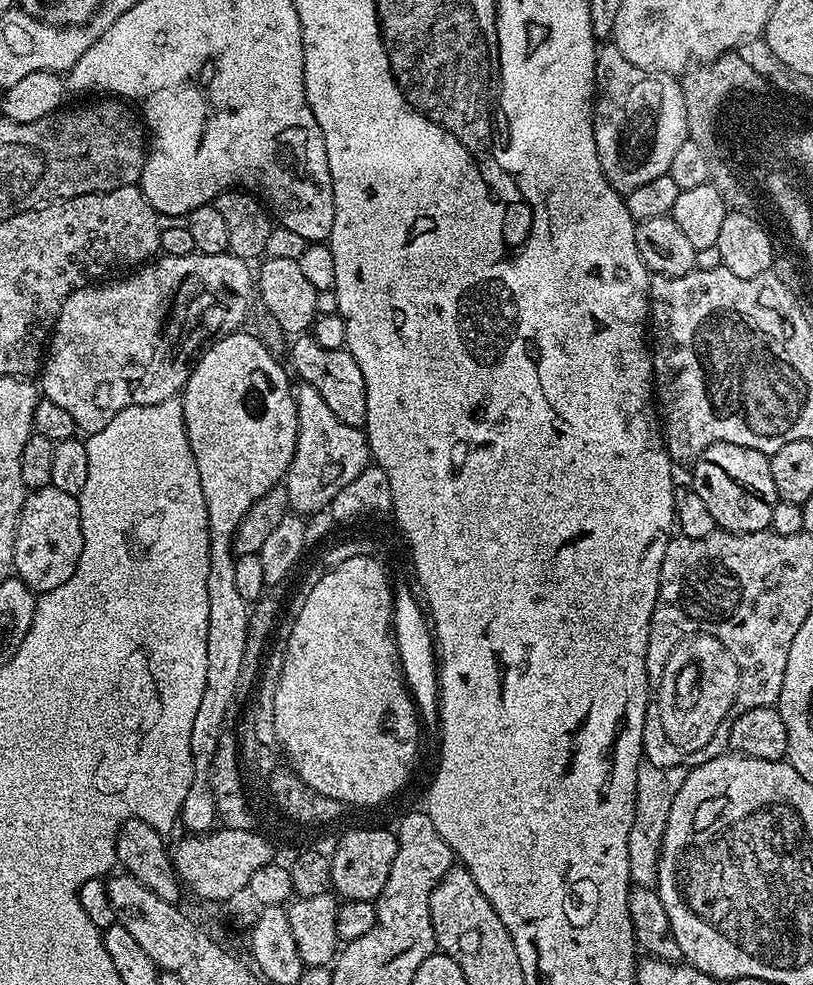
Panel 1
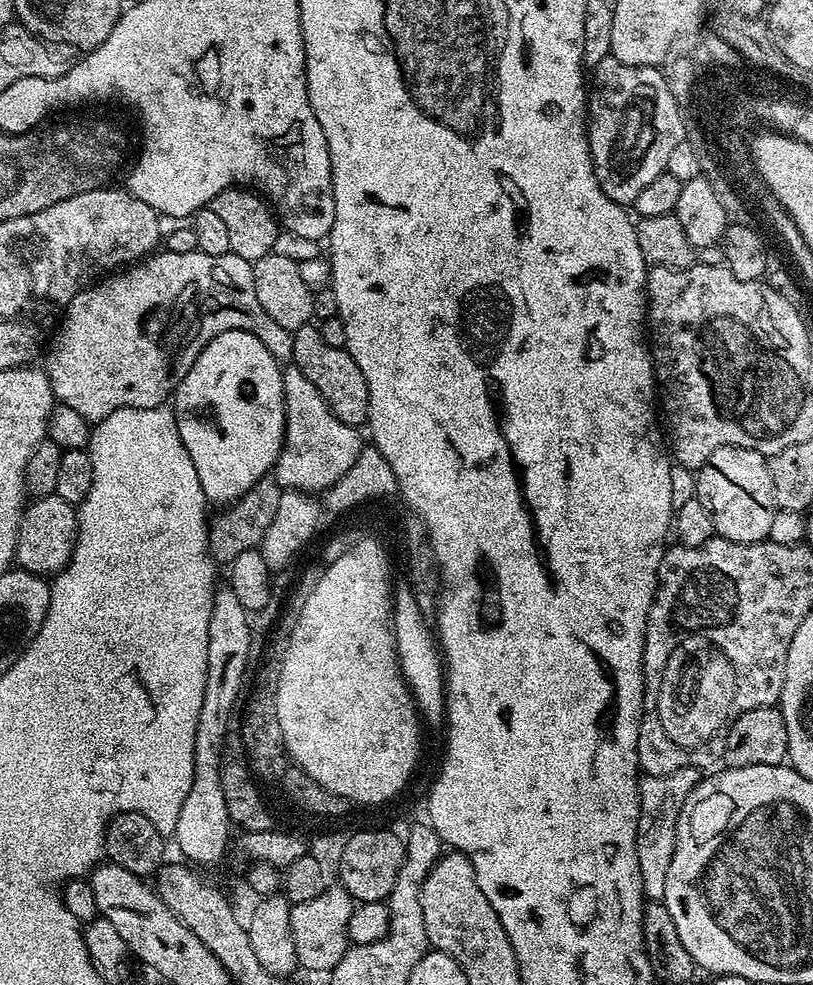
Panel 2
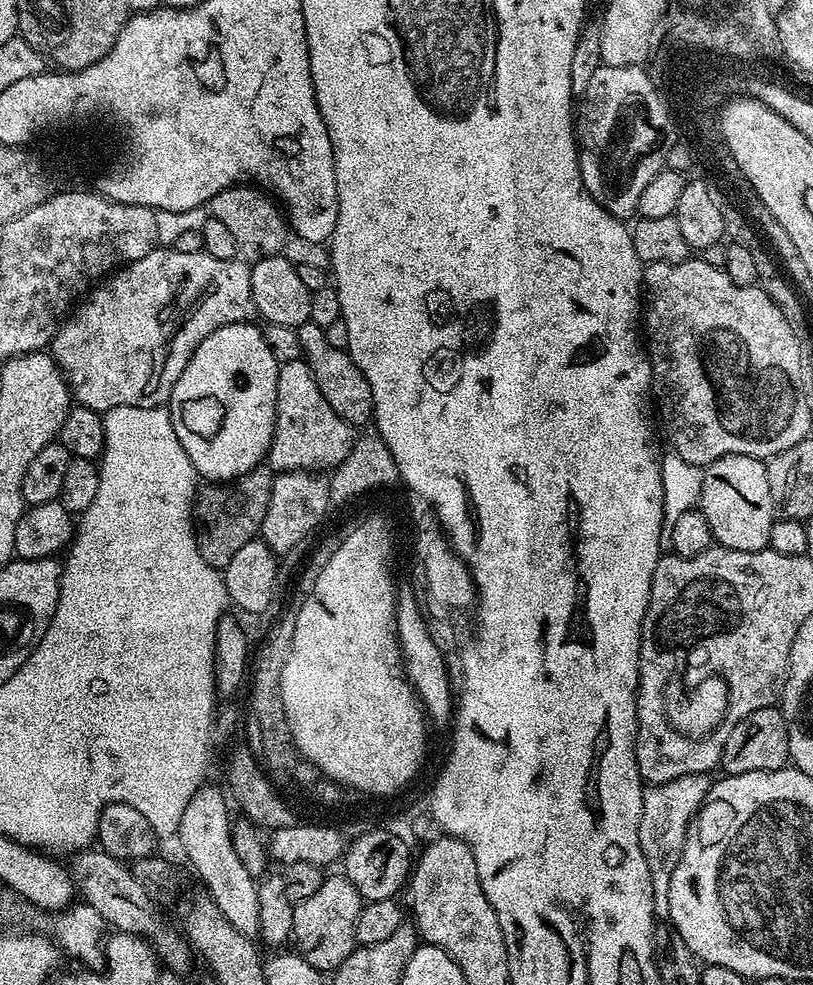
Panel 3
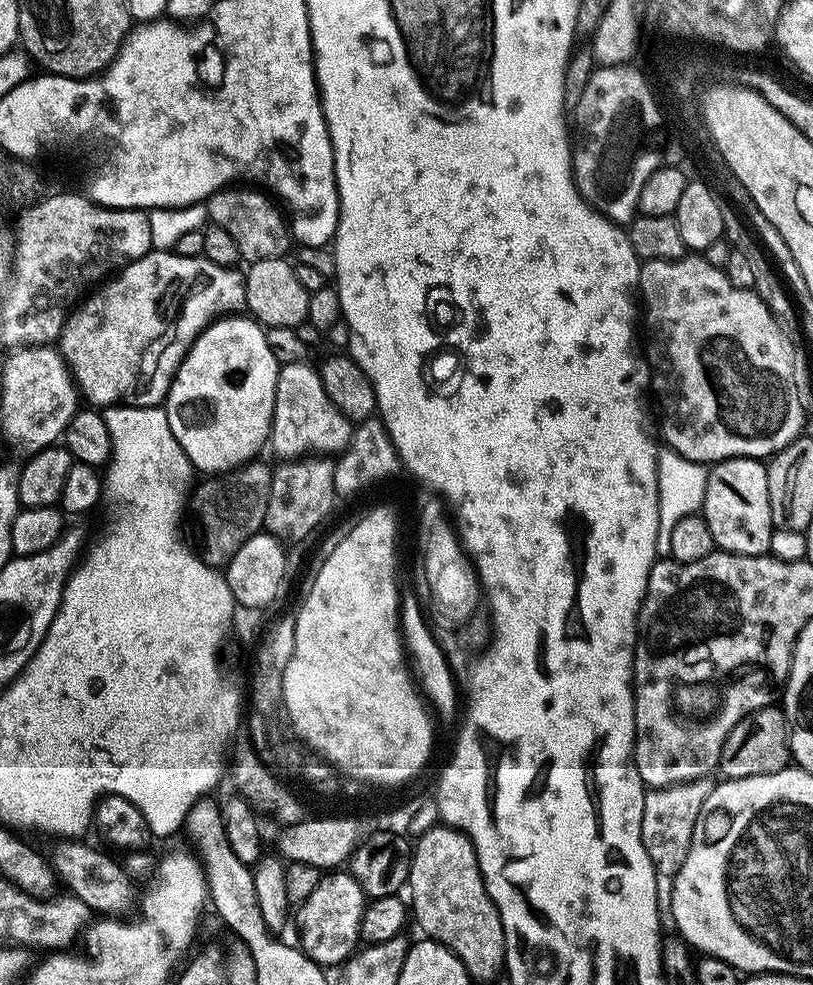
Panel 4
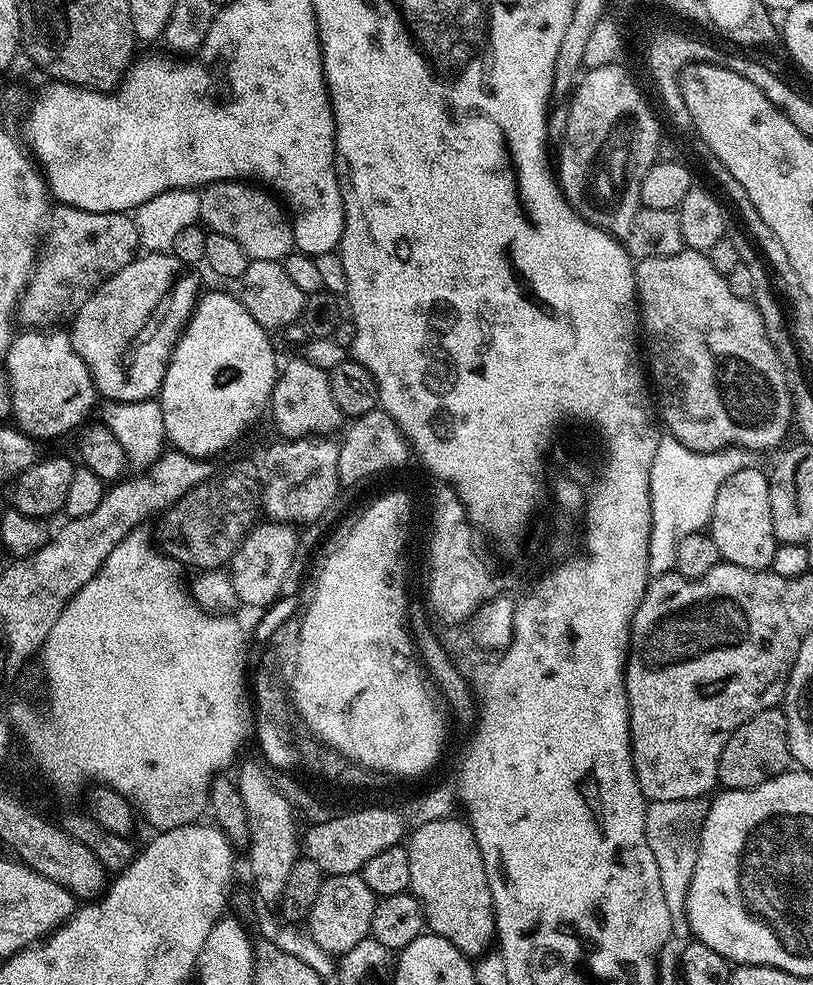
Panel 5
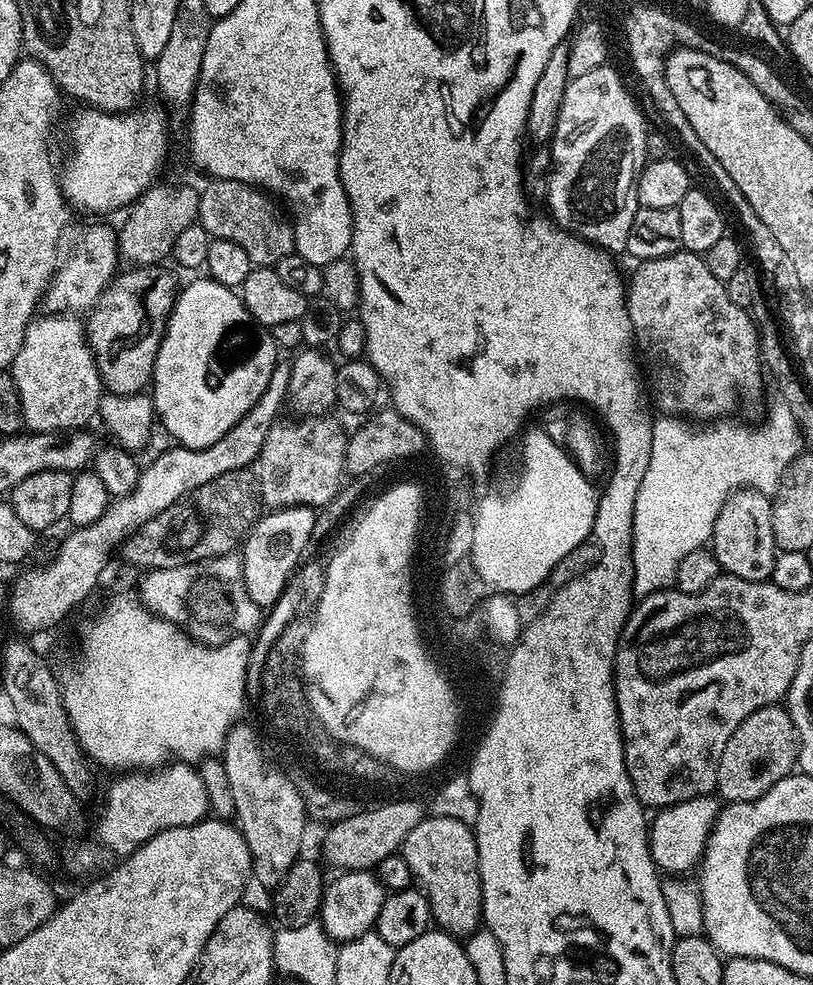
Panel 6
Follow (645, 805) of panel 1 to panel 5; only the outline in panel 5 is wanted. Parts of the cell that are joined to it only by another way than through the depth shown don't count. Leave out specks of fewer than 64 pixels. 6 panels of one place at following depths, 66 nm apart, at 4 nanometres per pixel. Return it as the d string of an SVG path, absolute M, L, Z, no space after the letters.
M701 798L698 800L661 800L651 801L644 810L644 825L646 826L646 838L650 850L654 854L654 862L658 862L658 874L662 878L662 894L666 894L666 910L672 915L673 937L688 936L688 918L684 914L686 906L686 894L694 874L696 865L697 839L688 836L687 830L699 825L707 812L709 801Z

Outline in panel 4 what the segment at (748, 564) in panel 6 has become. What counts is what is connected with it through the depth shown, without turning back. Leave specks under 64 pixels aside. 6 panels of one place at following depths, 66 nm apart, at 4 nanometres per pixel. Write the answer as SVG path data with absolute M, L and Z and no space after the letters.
M734 456L713 465L708 475L702 515L706 526L710 526L710 534L714 534L719 551L742 556L765 555L774 531L765 461L750 456Z

